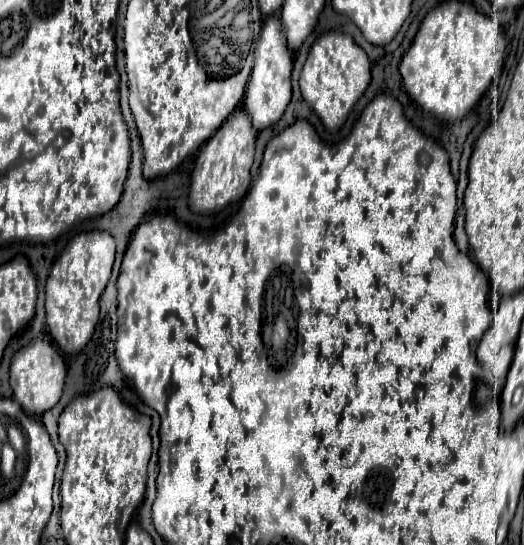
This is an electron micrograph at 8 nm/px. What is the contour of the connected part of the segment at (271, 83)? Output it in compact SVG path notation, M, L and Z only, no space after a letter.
M272 16L270 20L268 18L264 20L262 34L260 34L260 40L258 40L254 56L256 56L256 60L254 60L254 68L252 68L248 86L246 86L244 110L248 112L254 130L260 132L260 130L276 124L282 118L282 114L284 114L284 110L286 110L286 106L288 106L288 102L292 98L292 86L290 86L292 56L290 56L290 52L286 48L284 30L282 30L282 24L280 24L278 16Z

